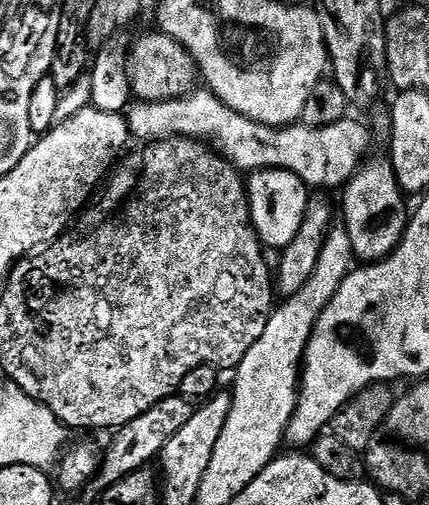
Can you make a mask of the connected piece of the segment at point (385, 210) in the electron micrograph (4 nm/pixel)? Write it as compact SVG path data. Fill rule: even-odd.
M389 155L373 156L354 173L341 193L342 202L346 206L344 227L352 238L354 256L362 259L359 260L362 262L377 262L390 256L402 241L412 215L411 209L406 209L408 200L398 185Z

